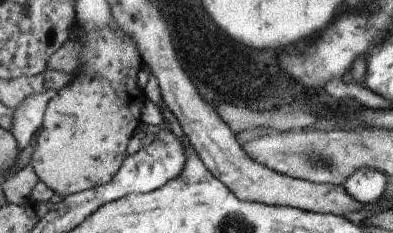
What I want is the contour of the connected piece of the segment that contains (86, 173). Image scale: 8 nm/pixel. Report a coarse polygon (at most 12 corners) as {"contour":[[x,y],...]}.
{"contour":[[86,34],[30,166],[68,198],[112,182],[148,102],[134,38]]}

